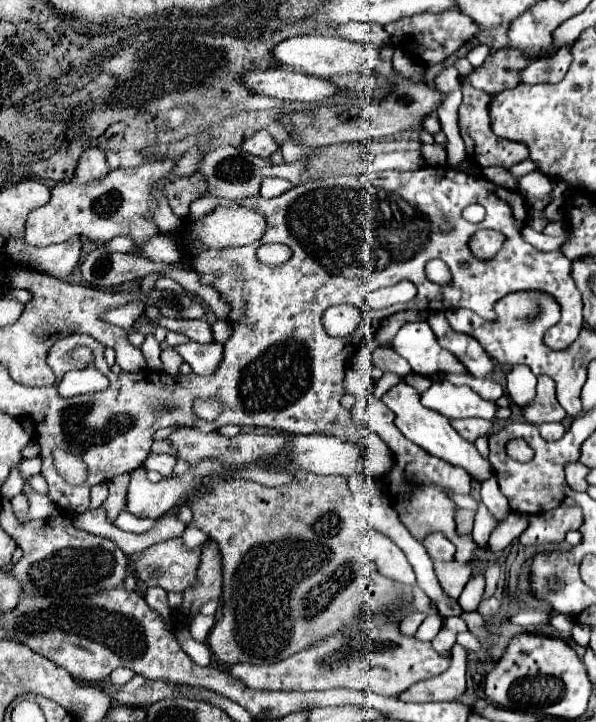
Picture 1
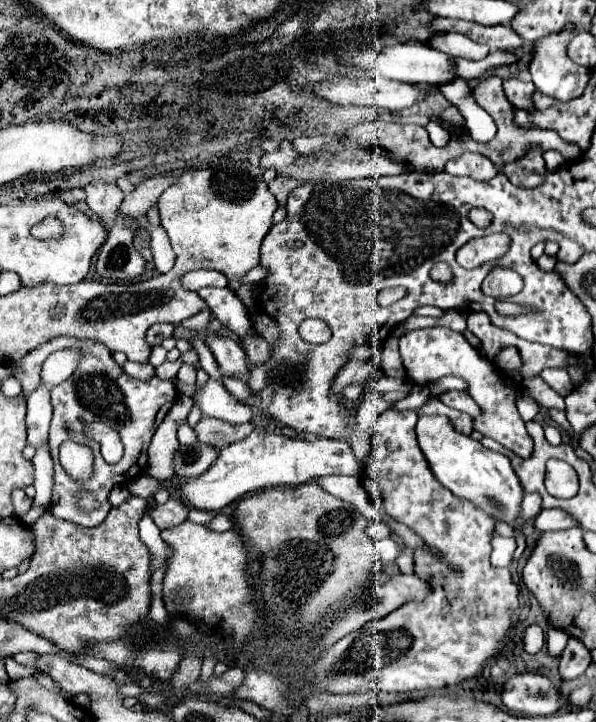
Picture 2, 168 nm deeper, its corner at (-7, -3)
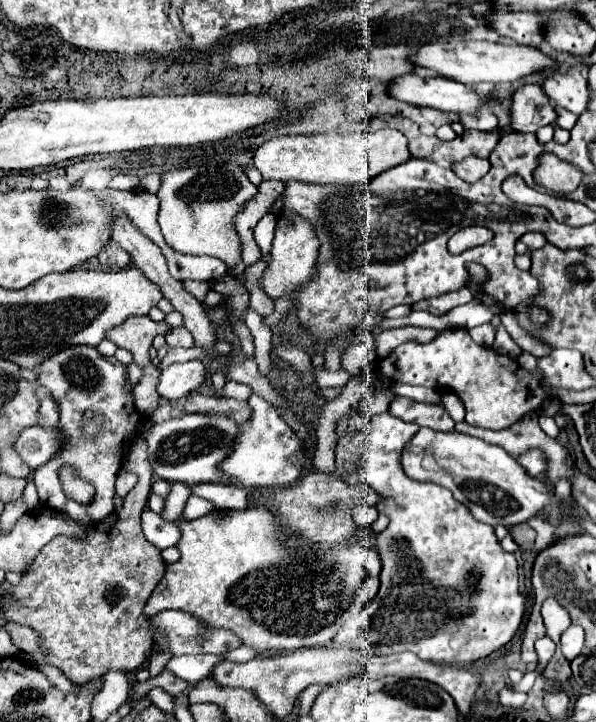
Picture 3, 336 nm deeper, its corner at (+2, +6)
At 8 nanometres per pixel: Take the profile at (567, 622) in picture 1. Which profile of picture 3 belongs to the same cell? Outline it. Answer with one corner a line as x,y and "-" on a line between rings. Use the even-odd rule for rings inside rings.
545,636
545,638
541,638
541,640
535,642
535,650
537,650
537,654
539,654
539,666
537,666
537,672
541,672
541,664
545,664
545,662
553,656
555,644

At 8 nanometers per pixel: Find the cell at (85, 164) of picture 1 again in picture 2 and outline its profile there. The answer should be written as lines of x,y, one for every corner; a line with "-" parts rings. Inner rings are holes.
92,181
84,187
86,191
86,203
92,213
96,213
100,219
104,219
104,225
112,225
118,213
118,207
124,199
122,189
116,183
108,181

